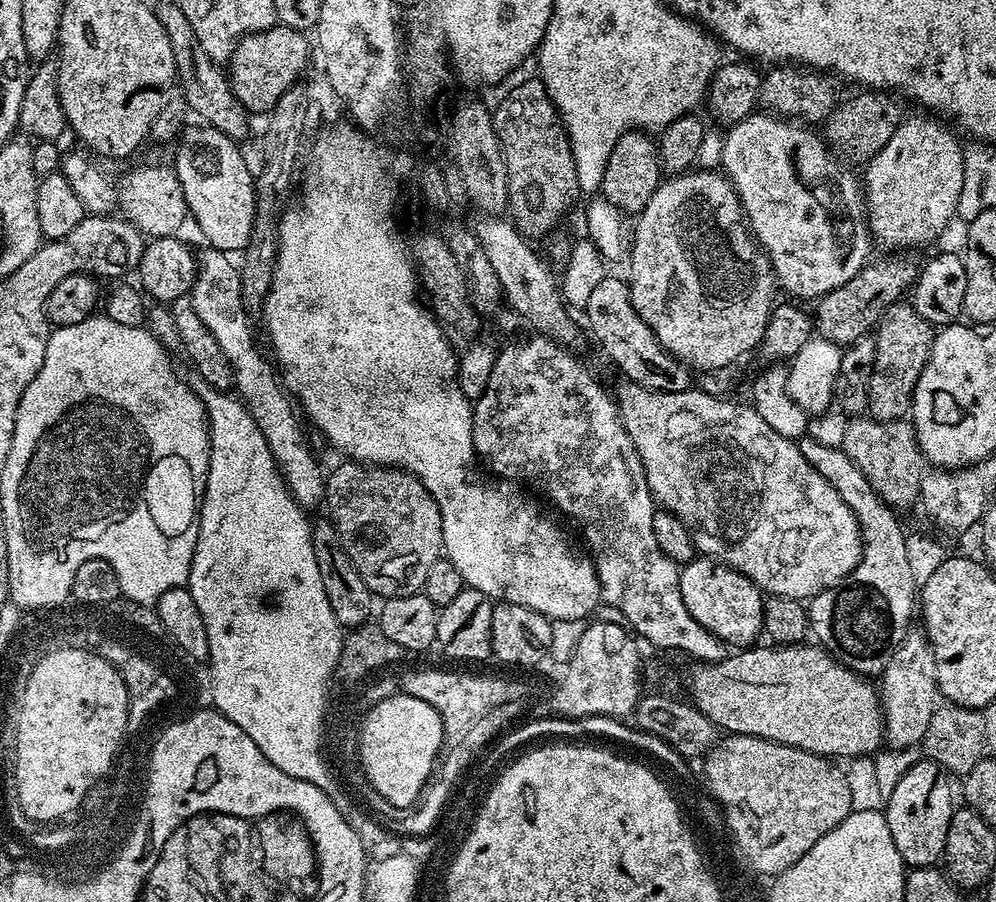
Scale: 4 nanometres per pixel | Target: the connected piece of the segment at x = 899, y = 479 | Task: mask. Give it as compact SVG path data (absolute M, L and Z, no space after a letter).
M867 414L847 421L845 437L840 447L866 474L870 486L894 510L908 508L920 498L920 483L926 471L924 451L916 437L916 429L907 419L873 420Z

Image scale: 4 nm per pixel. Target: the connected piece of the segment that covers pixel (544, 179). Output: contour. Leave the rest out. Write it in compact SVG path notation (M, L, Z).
M539 78L524 80L516 84L504 96L504 101L492 112L494 130L500 139L500 148L504 151L506 174L508 175L508 212L517 228L525 237L544 236L552 232L564 220L572 200L581 199L578 182L578 170L574 166L572 143L568 140L568 131L560 123L560 114L554 102L548 97L544 83Z

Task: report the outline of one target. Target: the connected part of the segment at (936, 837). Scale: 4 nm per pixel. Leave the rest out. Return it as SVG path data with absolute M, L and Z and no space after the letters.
M920 758L908 771L900 777L900 781L892 786L890 798L886 801L886 815L890 834L894 838L894 846L898 846L898 854L902 854L905 865L909 869L930 868L937 863L936 859L945 855L947 846L947 830L954 811L952 804L952 788L948 785L949 777L939 764L927 758Z

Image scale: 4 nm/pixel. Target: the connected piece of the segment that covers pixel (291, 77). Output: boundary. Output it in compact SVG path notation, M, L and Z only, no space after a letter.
M277 26L261 32L249 32L247 36L242 36L236 41L226 64L226 75L231 81L232 90L238 102L245 110L252 114L255 112L271 113L279 99L301 79L299 78L300 71L308 64L307 39L309 40L309 37L299 32L297 28Z

